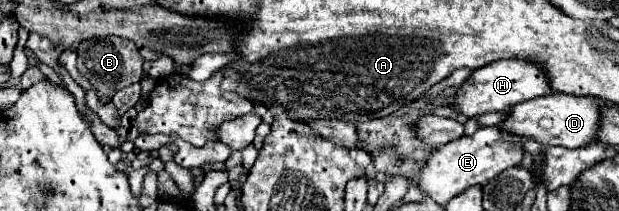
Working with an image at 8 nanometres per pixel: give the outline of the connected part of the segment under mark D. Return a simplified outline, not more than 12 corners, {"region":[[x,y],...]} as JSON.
{"region":[[545,95],[499,125],[545,147],[595,141],[599,101]]}

